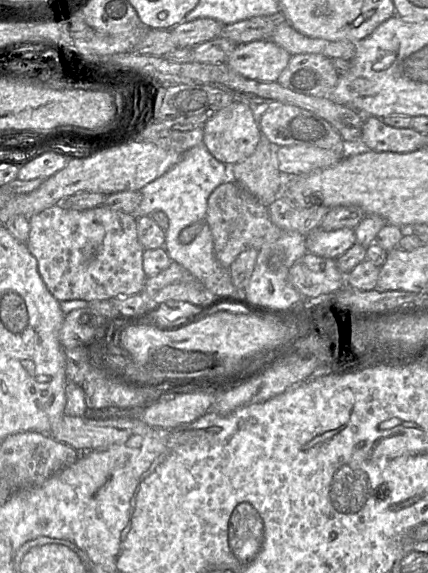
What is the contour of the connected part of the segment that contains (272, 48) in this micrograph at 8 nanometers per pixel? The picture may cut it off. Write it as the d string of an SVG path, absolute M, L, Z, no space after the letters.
M257 40L238 44L226 64L247 79L276 82L291 56L271 40Z

